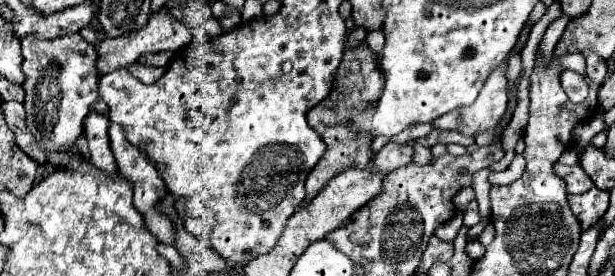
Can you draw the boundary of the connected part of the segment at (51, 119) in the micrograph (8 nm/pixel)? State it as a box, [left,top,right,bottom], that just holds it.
[22,34,98,152]

